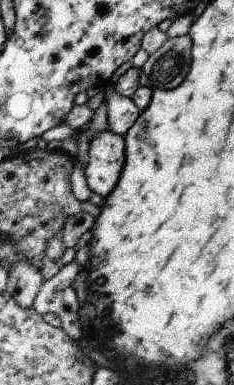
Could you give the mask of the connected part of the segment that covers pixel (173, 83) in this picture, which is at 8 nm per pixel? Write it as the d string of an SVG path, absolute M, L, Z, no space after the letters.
M189 35L168 38L159 50L148 56L142 66L149 87L169 90L178 87L189 72L192 40Z

